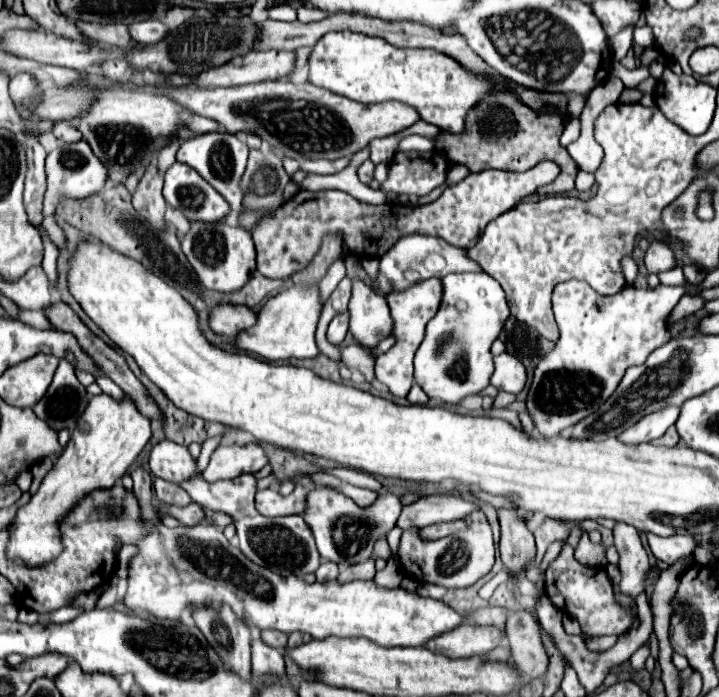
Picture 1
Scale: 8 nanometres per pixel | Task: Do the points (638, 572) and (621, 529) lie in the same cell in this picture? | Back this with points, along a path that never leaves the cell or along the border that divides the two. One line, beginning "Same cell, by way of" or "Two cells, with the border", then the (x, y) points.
Same cell, by way of (634, 572), (633, 554)

